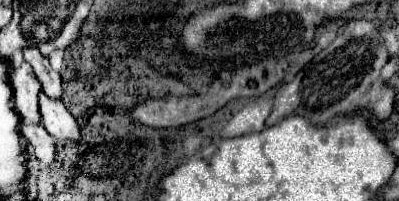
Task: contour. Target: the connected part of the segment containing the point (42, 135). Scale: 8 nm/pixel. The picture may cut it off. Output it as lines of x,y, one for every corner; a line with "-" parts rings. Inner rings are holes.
23,125
21,127
21,135
33,147
35,157
43,165
51,167
51,163
55,161
55,139
45,131
45,127
43,125

